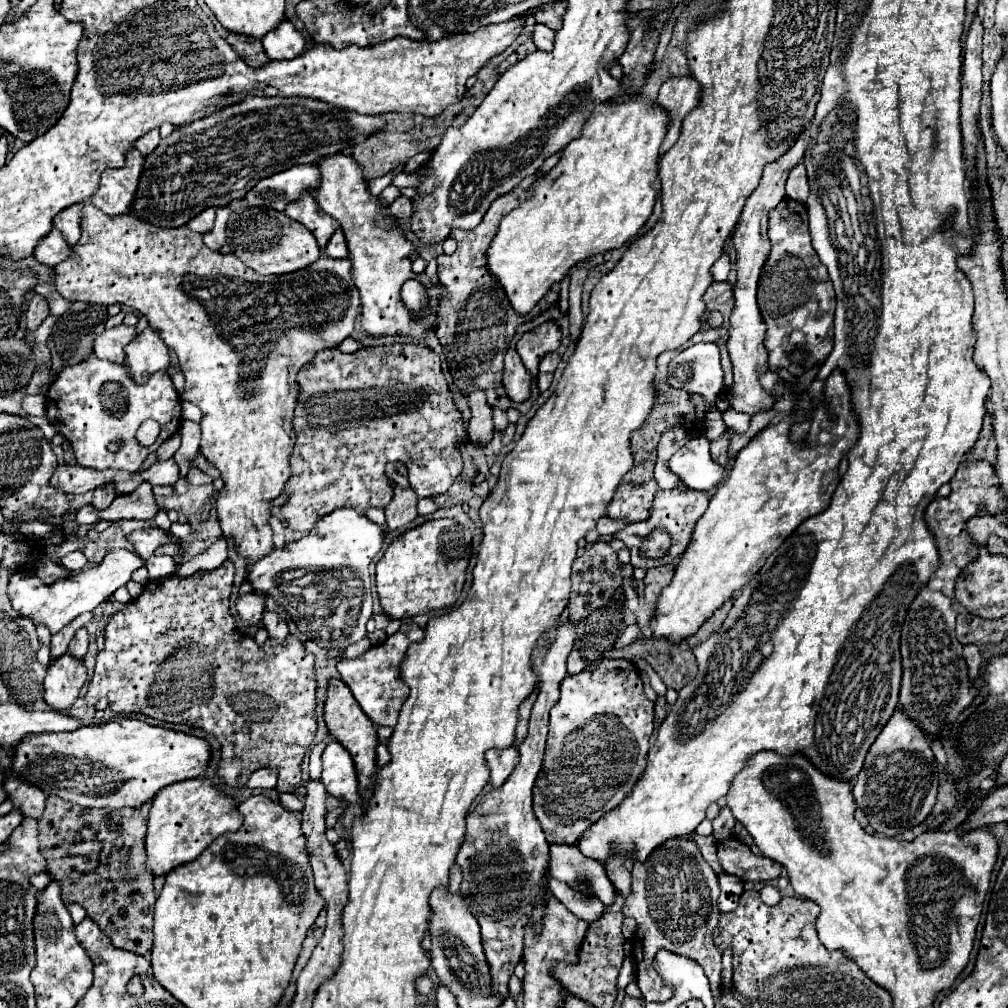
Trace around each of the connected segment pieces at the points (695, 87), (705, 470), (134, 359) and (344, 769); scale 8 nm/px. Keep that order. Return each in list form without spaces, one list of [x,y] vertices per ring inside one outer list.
[[[670,76],[656,98],[658,104],[662,104],[666,110],[670,110],[670,128],[666,134],[666,140],[662,142],[660,154],[664,154],[680,136],[682,120],[684,116],[694,110],[700,102],[700,84],[696,82],[694,76]]]
[[[706,438],[688,440],[688,444],[672,456],[668,468],[672,468],[688,488],[702,492],[712,492],[726,476],[726,468],[712,460],[710,442]]]
[[[148,326],[126,346],[126,364],[130,368],[130,376],[142,384],[154,372],[168,372],[170,352],[166,352],[166,344],[160,334]]]
[[[332,736],[328,738],[328,744],[322,754],[322,784],[334,798],[344,798],[350,804],[354,804],[358,800],[358,776],[356,776],[354,760],[346,752],[346,748],[340,742],[336,742]]]

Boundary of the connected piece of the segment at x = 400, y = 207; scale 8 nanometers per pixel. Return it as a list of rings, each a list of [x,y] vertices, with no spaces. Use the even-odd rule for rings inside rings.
[[[398,196],[390,206],[388,206],[388,214],[396,216],[398,220],[408,220],[412,216],[412,208],[410,206],[410,200],[404,198],[404,196]]]

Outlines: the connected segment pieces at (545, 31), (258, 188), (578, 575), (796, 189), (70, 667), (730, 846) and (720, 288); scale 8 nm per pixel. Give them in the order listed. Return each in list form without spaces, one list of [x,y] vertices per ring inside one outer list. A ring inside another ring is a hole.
[[[536,24],[534,26],[534,44],[538,46],[538,50],[552,50],[552,44],[554,44],[554,36],[556,32],[552,28],[548,28],[546,24]]]
[[[300,164],[260,180],[252,190],[246,192],[242,202],[246,206],[264,206],[274,210],[284,210],[288,202],[300,196],[300,192],[314,190],[318,182],[320,182],[318,166]]]
[[[598,540],[596,544],[588,546],[586,552],[580,558],[576,558],[576,562],[572,566],[572,594],[570,594],[570,604],[568,604],[570,618],[582,620],[594,608],[608,604],[608,600],[614,596],[616,588],[620,588],[620,586],[622,586],[620,560],[608,542]]]
[[[802,162],[796,168],[792,168],[792,172],[786,180],[786,196],[790,200],[798,200],[798,202],[806,202],[806,198],[808,198],[808,178],[806,178],[806,170],[804,170]]]
[[[64,654],[50,662],[44,678],[44,700],[56,710],[70,708],[86,680],[84,660]]]
[[[734,836],[724,838],[718,842],[718,860],[724,868],[726,874],[732,874],[740,878],[742,882],[746,880],[774,880],[782,874],[782,864],[766,858],[766,856],[756,856],[752,854],[750,846],[736,840]]]
[[[712,282],[712,286],[704,294],[704,302],[708,312],[718,310],[724,316],[724,324],[728,324],[734,310],[734,286],[730,282]]]

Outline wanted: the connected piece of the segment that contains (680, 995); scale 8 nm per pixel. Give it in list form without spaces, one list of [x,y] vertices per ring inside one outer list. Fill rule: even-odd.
[[[658,950],[658,954],[654,956],[654,968],[674,990],[674,996],[678,1000],[702,1000],[702,976],[706,974],[700,964],[696,964],[696,960],[668,950]]]

